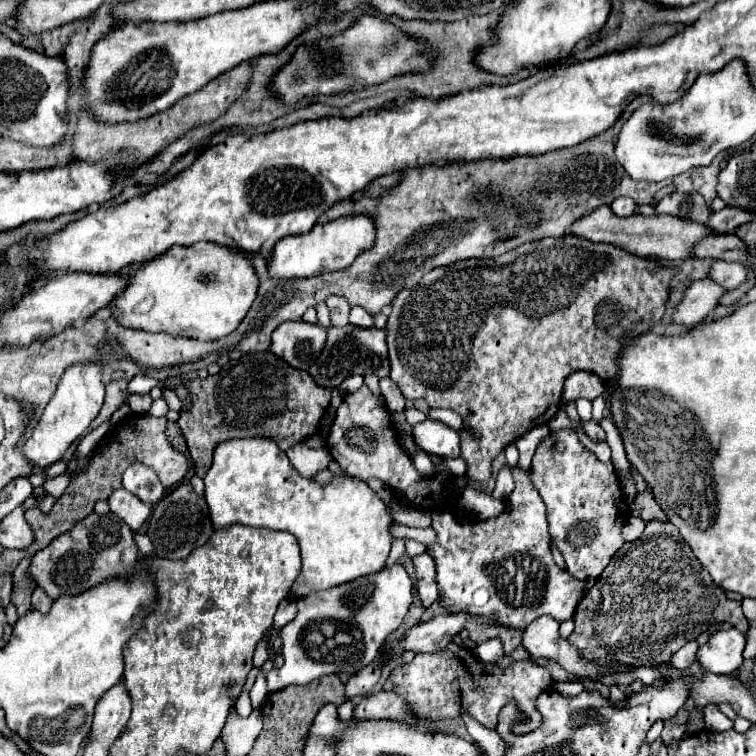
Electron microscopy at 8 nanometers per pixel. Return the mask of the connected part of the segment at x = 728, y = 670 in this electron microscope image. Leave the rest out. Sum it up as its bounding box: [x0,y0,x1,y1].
[698,630,746,674]

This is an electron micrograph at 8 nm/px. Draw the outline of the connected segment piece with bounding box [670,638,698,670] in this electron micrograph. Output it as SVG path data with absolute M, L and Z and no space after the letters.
M694 638L694 640L688 640L688 642L684 644L684 648L672 658L670 666L678 668L678 670L684 670L684 668L692 666L692 664L696 662L696 652L694 652L694 650L698 650L698 642L696 642L696 638Z

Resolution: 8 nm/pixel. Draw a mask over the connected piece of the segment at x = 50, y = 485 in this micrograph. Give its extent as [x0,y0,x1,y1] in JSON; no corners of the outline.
[42,474,70,498]

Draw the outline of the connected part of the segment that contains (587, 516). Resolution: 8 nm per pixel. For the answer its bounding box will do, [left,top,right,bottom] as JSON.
[530,428,628,580]

